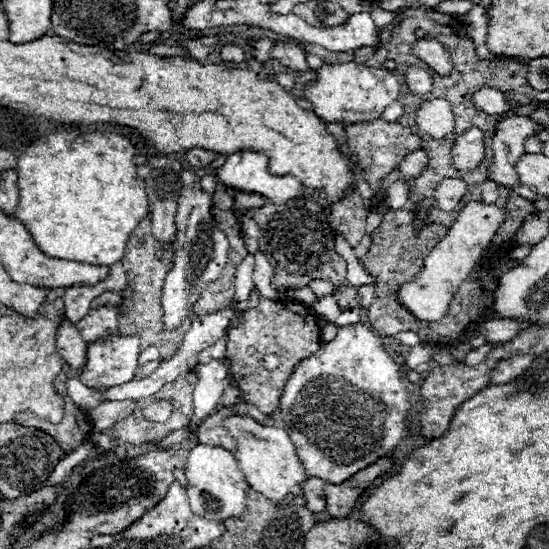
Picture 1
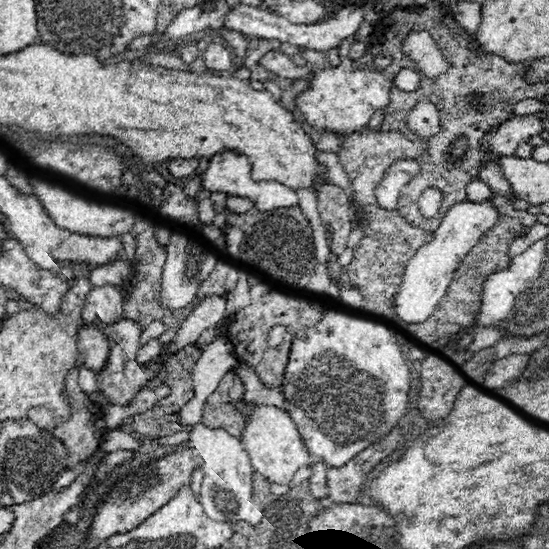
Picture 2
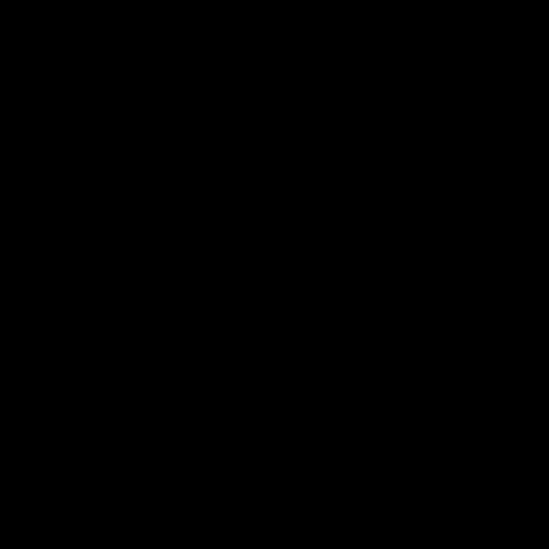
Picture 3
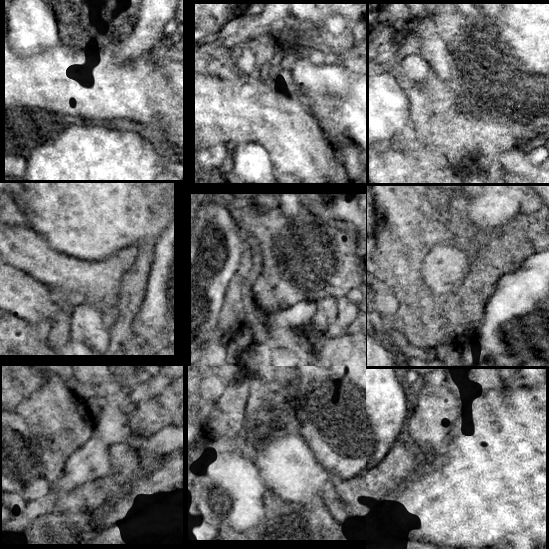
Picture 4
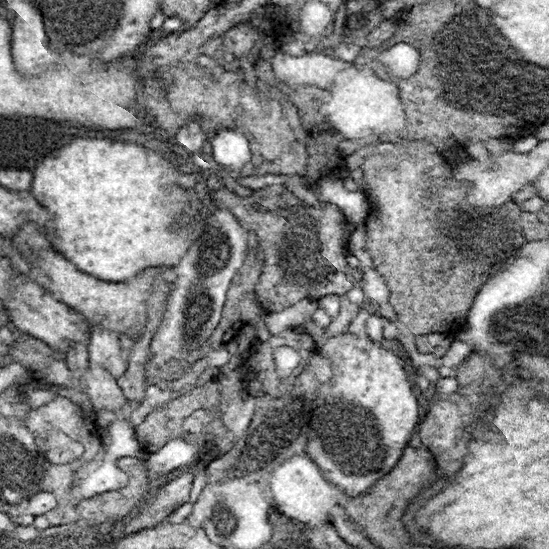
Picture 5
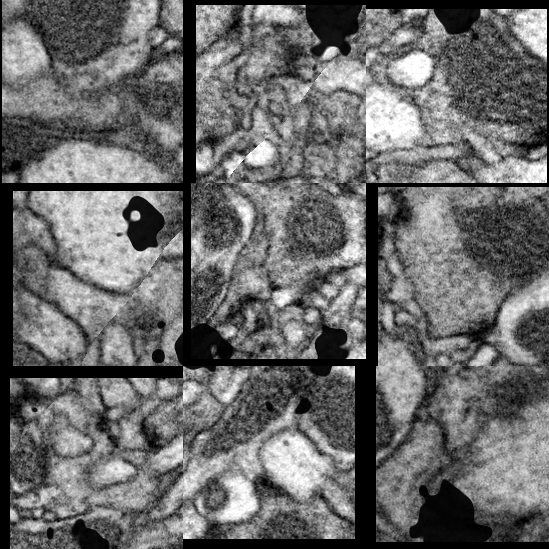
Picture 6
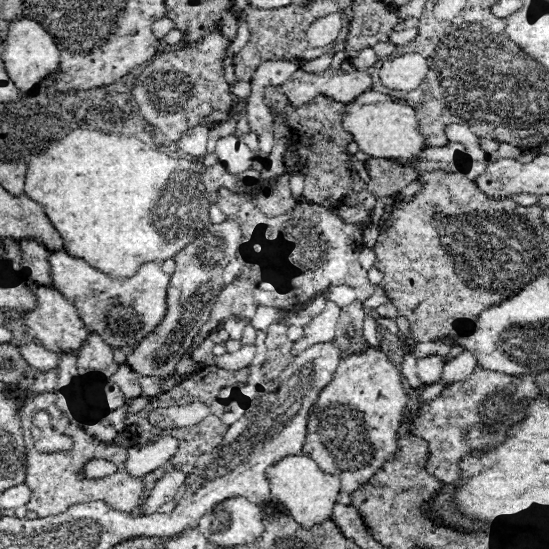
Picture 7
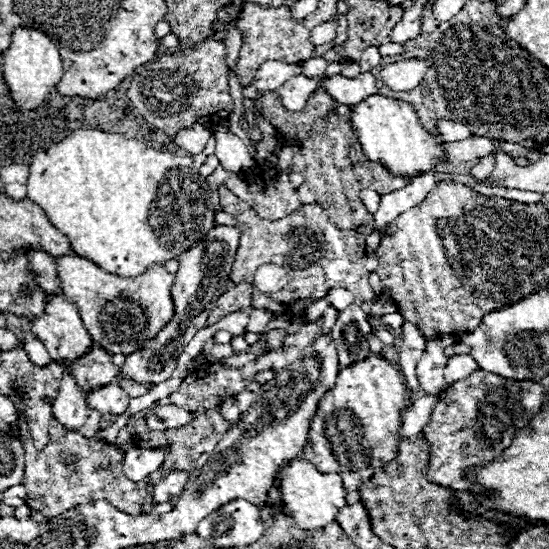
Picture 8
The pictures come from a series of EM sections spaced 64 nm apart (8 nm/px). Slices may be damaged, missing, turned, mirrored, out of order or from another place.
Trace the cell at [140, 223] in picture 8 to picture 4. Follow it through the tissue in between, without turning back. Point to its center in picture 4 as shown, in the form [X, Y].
[82, 190]

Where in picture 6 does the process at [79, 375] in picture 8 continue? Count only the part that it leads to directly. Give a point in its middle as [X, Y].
[116, 345]

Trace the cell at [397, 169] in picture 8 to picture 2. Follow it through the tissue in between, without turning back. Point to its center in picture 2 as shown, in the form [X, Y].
[341, 99]

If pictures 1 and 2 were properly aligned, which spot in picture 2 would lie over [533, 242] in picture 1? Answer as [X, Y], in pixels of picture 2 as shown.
[519, 245]

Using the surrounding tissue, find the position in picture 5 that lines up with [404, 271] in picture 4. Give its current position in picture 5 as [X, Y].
[395, 260]

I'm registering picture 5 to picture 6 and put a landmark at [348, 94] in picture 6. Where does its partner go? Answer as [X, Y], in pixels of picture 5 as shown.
[318, 91]

